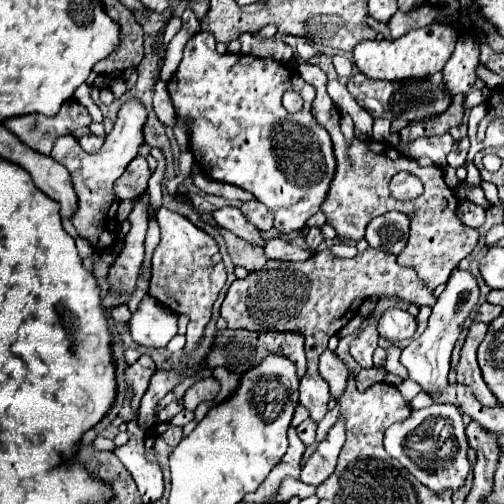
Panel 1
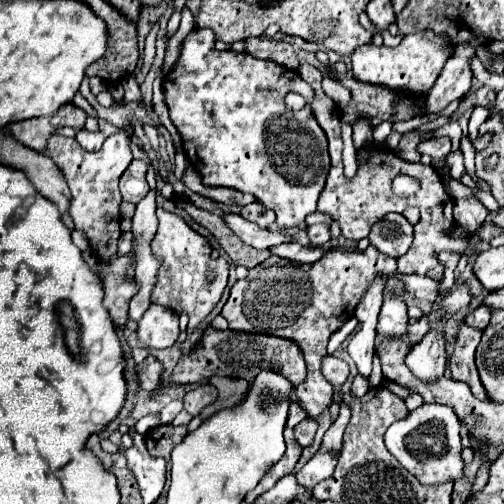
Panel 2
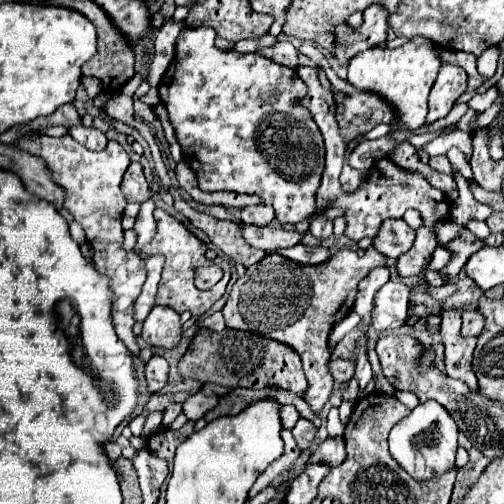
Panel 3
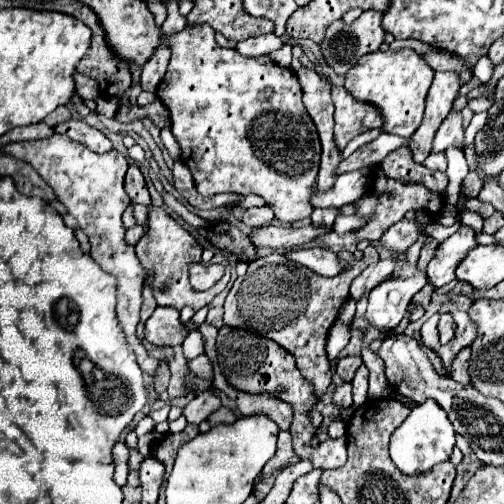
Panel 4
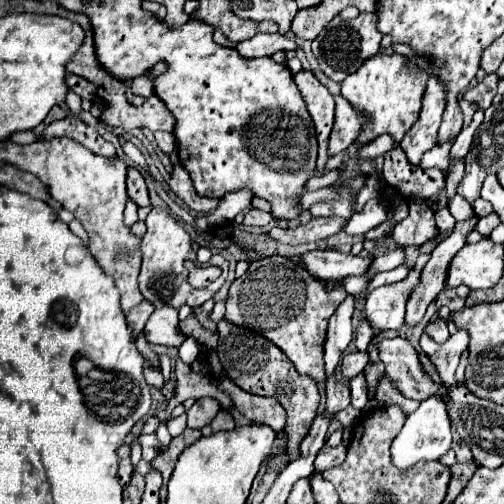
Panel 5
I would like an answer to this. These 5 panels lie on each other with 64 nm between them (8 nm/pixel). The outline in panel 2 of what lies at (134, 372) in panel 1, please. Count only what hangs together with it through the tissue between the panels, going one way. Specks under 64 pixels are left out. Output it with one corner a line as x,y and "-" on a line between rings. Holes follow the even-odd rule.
148,360
142,362
138,366
138,376
140,376
142,390
146,390
146,392
156,390
160,380
162,380
162,372
164,372
164,368
162,368
160,362
148,362

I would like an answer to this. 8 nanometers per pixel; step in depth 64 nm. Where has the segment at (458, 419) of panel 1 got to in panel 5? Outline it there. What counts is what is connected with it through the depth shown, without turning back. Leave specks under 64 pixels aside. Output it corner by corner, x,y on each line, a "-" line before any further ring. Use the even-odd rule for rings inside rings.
426,398
420,406
406,418
400,434
392,442
392,460
398,468
410,468
420,460
438,460
450,450
452,434
446,406
440,398

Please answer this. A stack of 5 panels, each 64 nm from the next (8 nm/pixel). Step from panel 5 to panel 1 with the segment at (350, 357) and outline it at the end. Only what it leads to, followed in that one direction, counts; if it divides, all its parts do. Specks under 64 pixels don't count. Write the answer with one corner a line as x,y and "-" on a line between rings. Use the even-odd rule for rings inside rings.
330,350
320,356
320,376
328,382
334,398
340,398
348,382
348,366

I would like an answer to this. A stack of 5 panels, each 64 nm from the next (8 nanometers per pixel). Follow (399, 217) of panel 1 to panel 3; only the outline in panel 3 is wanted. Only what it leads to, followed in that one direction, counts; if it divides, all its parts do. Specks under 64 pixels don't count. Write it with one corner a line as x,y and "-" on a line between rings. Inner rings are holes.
386,220
374,238
374,246
388,258
398,258
410,250
416,232
402,220

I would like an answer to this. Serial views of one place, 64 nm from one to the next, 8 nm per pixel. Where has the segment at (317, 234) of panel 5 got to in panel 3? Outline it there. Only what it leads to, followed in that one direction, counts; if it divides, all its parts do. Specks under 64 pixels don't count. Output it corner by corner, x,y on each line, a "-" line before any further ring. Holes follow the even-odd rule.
240,226
242,228
242,236
246,238
246,242
258,250
264,252
274,252
280,248
290,248
294,244
298,244
304,236
304,232
296,232
296,230
284,230
284,228
258,228
258,226

